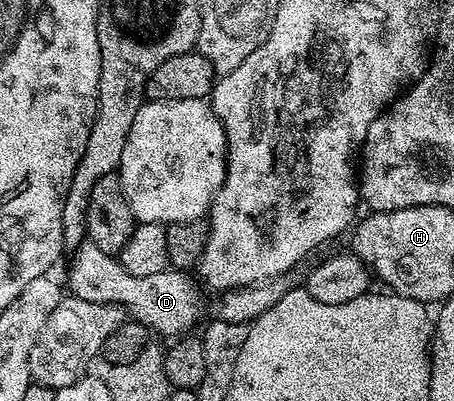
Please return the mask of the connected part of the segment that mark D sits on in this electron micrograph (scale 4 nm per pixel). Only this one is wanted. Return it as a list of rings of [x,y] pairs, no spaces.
[[[84,241],[73,253],[71,272],[67,279],[71,282],[70,294],[81,301],[97,301],[121,305],[136,323],[144,323],[152,332],[179,337],[199,319],[203,311],[203,299],[199,296],[200,284],[190,279],[183,269],[168,269],[153,273],[149,277],[137,277],[120,265],[118,258]]]

